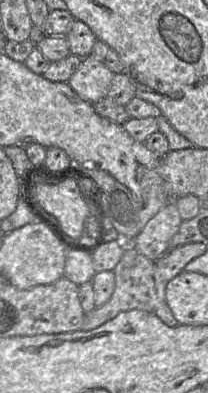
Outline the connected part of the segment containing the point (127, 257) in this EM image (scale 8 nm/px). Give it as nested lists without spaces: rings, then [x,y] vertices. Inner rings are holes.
[[[127,243],[124,253],[113,270],[115,288],[111,298],[102,306],[95,307],[90,312],[84,312],[82,329],[90,331],[115,318],[119,313],[130,310],[154,312],[165,302],[167,283],[161,279],[152,261],[140,254],[132,245]]]

